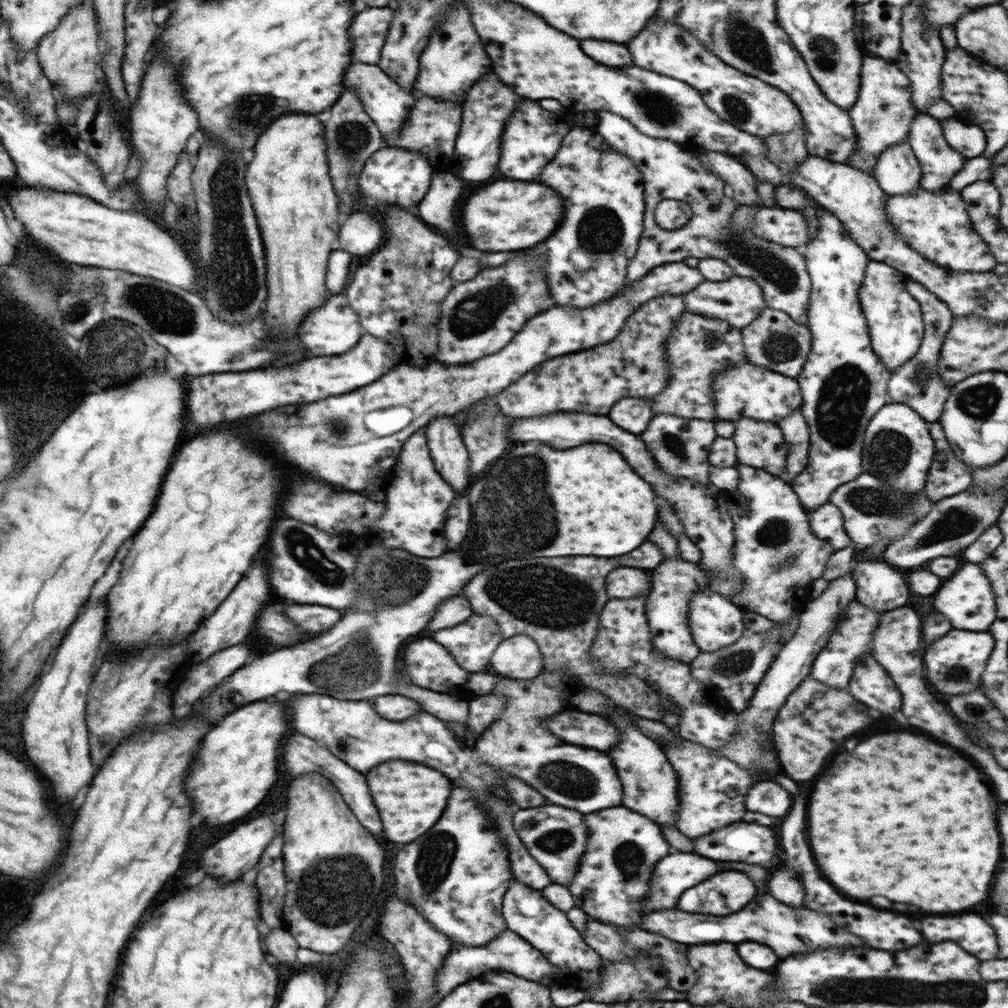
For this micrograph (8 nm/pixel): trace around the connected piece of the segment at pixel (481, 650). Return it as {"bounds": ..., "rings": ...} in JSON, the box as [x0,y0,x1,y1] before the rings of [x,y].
{"bounds":[432,614,504,672],"rings":[[[472,614],[468,622],[438,630],[432,638],[446,646],[456,662],[470,672],[480,672],[504,639],[498,622],[482,614]]]}

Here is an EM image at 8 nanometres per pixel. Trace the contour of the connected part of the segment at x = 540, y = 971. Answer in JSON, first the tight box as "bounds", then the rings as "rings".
{"bounds":[434,929,558,1006],"rings":[[[506,929],[498,938],[494,938],[486,946],[472,948],[472,946],[466,946],[466,944],[452,944],[452,950],[448,952],[447,960],[444,960],[442,968],[438,968],[434,1006],[442,1001],[448,993],[451,993],[452,989],[468,982],[468,980],[479,978],[478,974],[484,974],[484,972],[490,972],[490,970],[512,972],[512,974],[516,974],[520,978],[526,978],[526,980],[532,980],[532,982],[540,982],[544,986],[552,986],[556,982],[556,974],[558,974],[558,968],[554,964],[550,964],[544,958],[544,954],[540,954],[540,949],[534,948],[530,942]]]}

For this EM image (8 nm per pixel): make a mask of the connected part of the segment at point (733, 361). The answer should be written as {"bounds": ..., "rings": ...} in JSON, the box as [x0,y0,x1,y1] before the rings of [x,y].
{"bounds":[653,310,749,421],"rings":[[[685,310],[670,332],[670,338],[666,340],[666,353],[670,365],[670,382],[666,390],[656,396],[656,410],[653,414],[668,413],[685,419],[717,421],[712,391],[714,378],[724,372],[724,368],[749,363],[741,329],[730,326],[724,320]]]}

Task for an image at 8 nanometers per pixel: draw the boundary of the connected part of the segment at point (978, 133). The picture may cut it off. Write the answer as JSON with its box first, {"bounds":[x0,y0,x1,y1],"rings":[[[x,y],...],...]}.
{"bounds":[940,118,986,157],"rings":[[[946,118],[940,123],[944,139],[964,157],[977,157],[986,150],[986,133],[979,126],[964,123],[958,118]]]}

